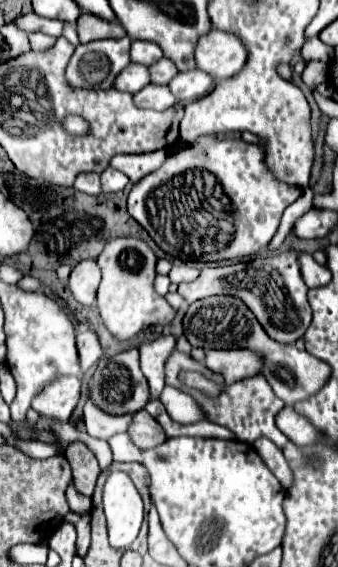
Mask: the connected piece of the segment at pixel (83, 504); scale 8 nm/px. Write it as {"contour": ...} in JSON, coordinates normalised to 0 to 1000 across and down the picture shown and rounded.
{"contour":[[[216,848],[204,852],[204,859],[198,859],[192,869],[198,869],[198,887],[204,887],[210,901],[222,901],[222,905],[257,905],[257,901],[269,898],[269,880],[251,877],[251,873],[240,873],[240,869],[222,862]]]}

